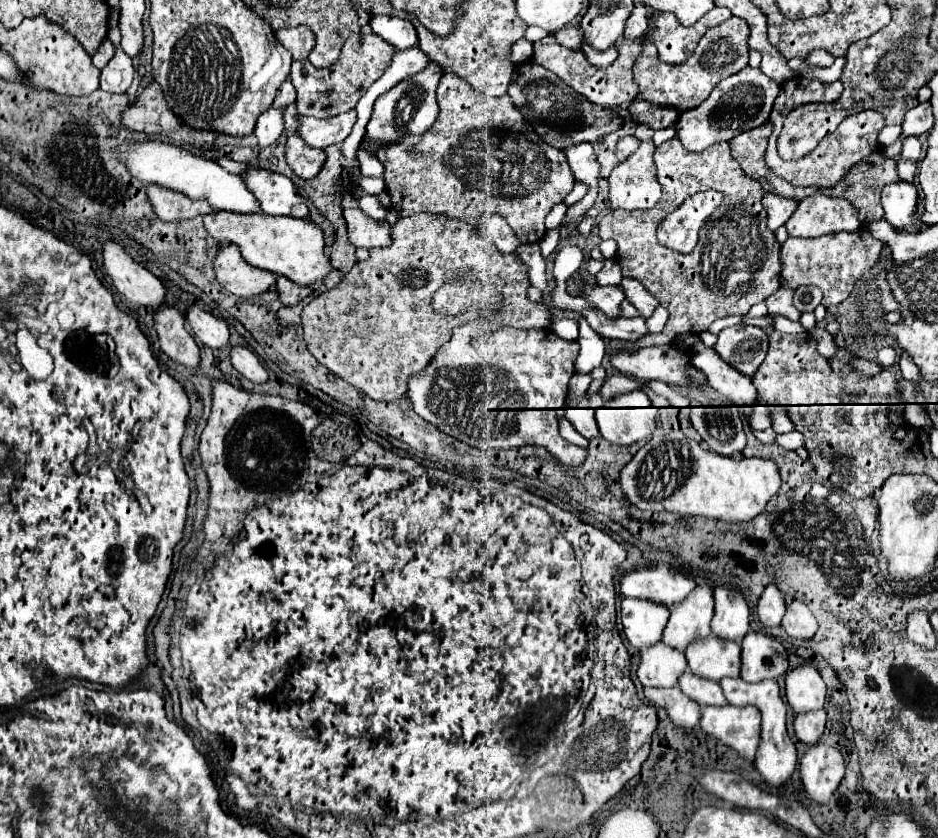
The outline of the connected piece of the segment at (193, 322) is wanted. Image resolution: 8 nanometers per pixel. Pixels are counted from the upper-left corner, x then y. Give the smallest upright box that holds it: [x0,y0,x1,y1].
[187,305,229,349]

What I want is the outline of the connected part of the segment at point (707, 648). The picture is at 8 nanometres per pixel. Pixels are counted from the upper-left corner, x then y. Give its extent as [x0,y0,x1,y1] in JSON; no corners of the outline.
[685,635,741,681]

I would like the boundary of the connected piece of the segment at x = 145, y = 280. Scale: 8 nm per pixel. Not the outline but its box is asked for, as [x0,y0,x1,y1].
[103,241,165,309]

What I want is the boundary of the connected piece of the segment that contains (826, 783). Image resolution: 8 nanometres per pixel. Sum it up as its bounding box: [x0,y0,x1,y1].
[799,743,845,805]

